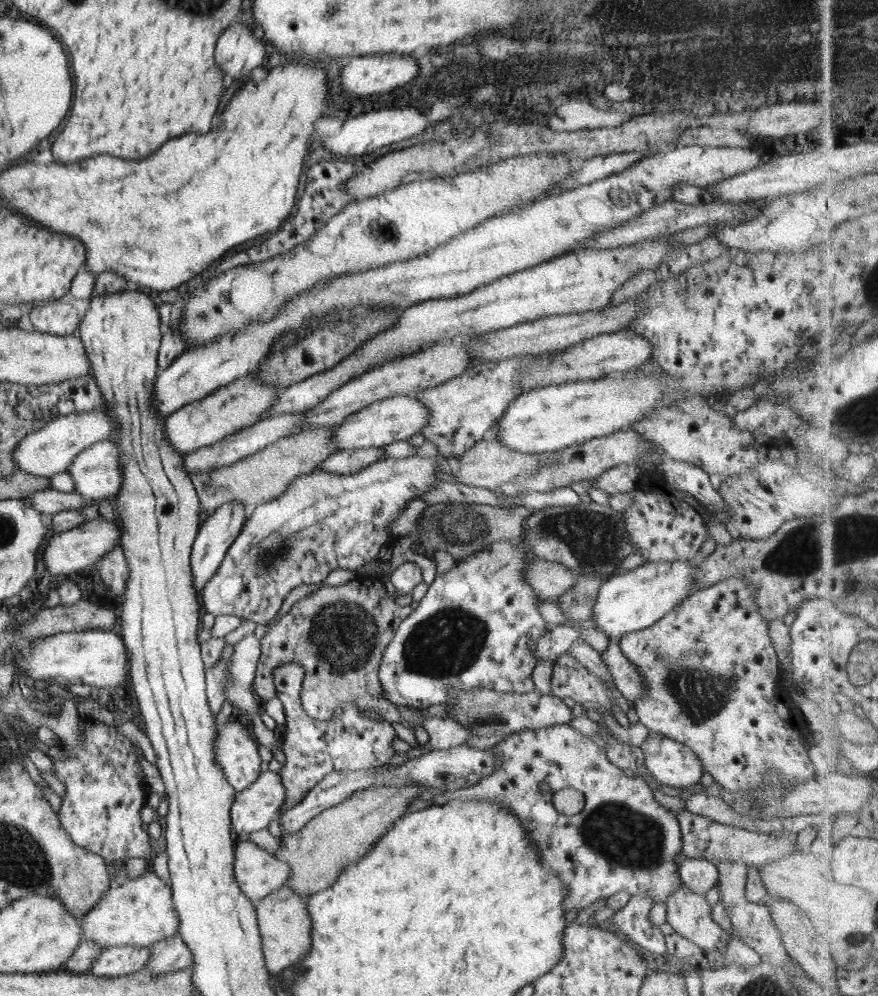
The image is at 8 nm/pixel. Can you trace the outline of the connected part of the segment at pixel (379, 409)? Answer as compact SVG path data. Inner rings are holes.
M410 394L382 399L352 413L344 419L342 424L337 425L330 446L335 451L385 447L393 442L408 440L414 434L422 432L422 428L428 424L429 416L431 416L429 408L425 407L420 399Z

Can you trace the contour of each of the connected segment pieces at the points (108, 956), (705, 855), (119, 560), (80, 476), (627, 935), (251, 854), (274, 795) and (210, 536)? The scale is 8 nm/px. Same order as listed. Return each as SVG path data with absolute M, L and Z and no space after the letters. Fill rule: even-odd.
M106 947L88 973L99 977L115 977L142 971L149 963L150 947Z
M688 810L677 813L676 818L682 830L684 849L681 850L681 860L689 857L702 858L716 865L716 863L726 859L726 861L744 863L749 868L758 868L762 865L768 865L772 861L782 859L789 852L787 842L783 841L784 836L778 838L776 833L768 835L766 833L743 831L737 827L718 824L718 822L714 822L709 818L697 816L688 812Z
M118 545L109 550L97 562L96 568L100 573L99 580L107 585L115 595L124 595L129 579L129 566L124 554L124 549Z
M112 441L96 442L74 458L66 472L70 473L75 490L92 502L100 502L118 494L122 481L120 448Z
M648 893L631 896L626 906L614 913L610 919L616 934L634 943L644 954L668 958L665 936L658 925L650 921L650 909L654 899Z
M250 840L235 845L234 873L241 891L253 902L286 886L291 875L288 864Z
M266 771L259 774L259 777L244 791L236 792L236 797L230 808L230 820L235 835L249 834L268 829L270 821L279 817L278 811L284 805L284 785L279 773Z
M238 501L221 504L199 527L191 552L191 569L193 572L192 590L194 591L194 594L196 594L196 598L201 594L204 585L218 570L218 567L227 555L228 548L230 548L233 540L236 540L240 531L243 530L243 526L249 515L249 510L250 509L247 509Z

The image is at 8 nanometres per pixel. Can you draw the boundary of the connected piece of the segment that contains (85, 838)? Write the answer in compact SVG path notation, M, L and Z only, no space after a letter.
M79 717L79 726L84 745L82 747L72 747L65 745L60 740L58 747L70 751L68 759L64 759L64 761L53 760L54 775L66 786L66 794L62 798L61 808L57 813L58 820L60 820L64 831L72 838L73 843L86 848L88 852L96 854L104 860L108 876L112 880L116 877L118 864L122 864L128 859L142 858L148 866L153 862L149 844L150 836L141 820L141 810L142 807L146 806L149 786L138 764L138 755L133 749L135 744L119 733L114 725Z

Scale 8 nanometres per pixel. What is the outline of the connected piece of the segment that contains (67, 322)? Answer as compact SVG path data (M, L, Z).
M67 294L60 299L35 303L28 318L36 331L55 336L72 335L78 327L78 312L71 300Z

